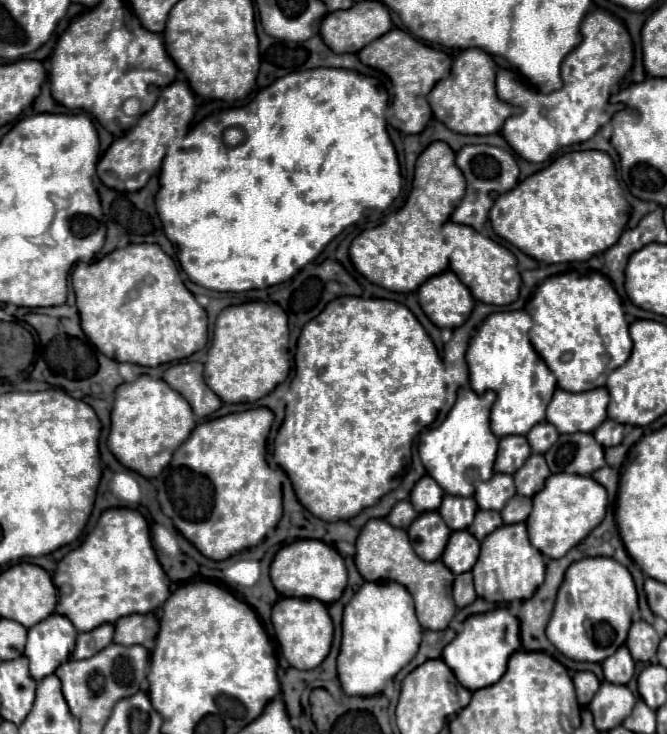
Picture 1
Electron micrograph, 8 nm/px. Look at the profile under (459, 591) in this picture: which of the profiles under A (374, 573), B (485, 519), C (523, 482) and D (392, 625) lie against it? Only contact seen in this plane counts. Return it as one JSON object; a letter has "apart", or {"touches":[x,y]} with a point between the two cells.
{"A":{"touches":[452,594]},"B":"apart","C":"apart","D":"apart"}

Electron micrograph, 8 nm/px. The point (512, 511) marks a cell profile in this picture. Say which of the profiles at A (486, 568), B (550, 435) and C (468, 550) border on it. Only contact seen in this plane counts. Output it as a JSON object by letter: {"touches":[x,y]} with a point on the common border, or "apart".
{"A":{"touches":[514,522]},"B":"apart","C":"apart"}

